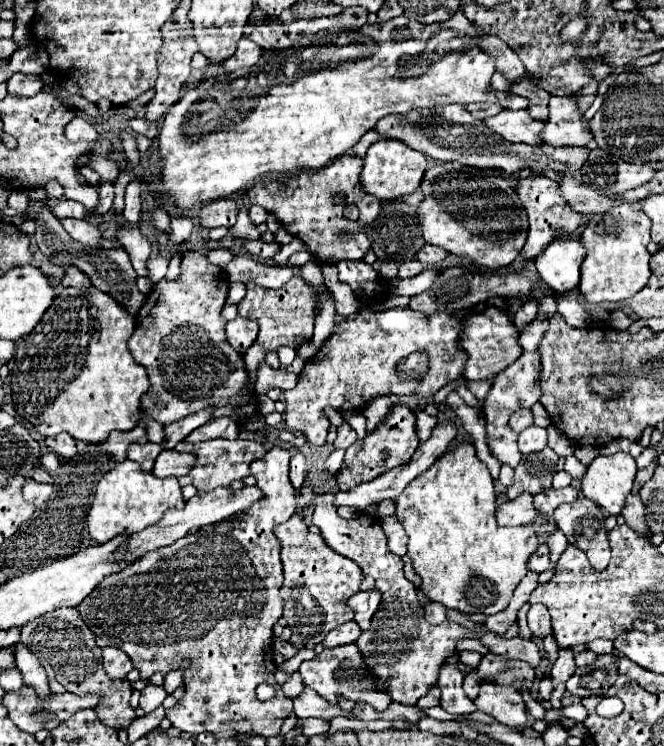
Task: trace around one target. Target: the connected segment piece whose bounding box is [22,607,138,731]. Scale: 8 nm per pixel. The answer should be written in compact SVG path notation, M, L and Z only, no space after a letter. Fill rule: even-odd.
M64 607L58 611L52 611L50 615L44 615L42 619L34 619L22 627L22 643L38 657L42 667L46 669L48 677L56 679L66 691L74 695L84 693L96 693L100 697L98 705L94 707L96 717L100 723L112 729L128 729L128 725L138 717L136 711L130 707L130 695L132 687L128 681L122 679L110 679L102 667L102 655L100 647L96 645L96 639L92 631L86 627L86 623L80 619L78 611L72 607Z

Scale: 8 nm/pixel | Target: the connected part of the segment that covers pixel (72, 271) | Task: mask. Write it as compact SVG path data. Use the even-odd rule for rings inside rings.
M66 267L66 275L62 279L64 287L78 287L78 289L88 289L90 287L90 279L86 279L86 275L82 275L82 271L78 271L78 267Z

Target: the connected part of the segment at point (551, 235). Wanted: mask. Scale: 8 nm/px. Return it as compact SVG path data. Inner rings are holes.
M530 175L526 179L518 179L516 183L516 191L518 191L518 197L528 213L528 221L530 221L530 231L528 231L528 239L526 239L526 245L522 247L520 255L526 263L530 261L536 261L538 255L542 255L542 251L556 239L560 237L562 233L574 233L580 225L580 213L576 211L570 211L570 205L562 199L560 191L558 191L558 185L548 179L548 177L536 177L536 175Z

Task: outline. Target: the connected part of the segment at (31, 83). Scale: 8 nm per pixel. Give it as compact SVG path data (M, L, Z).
M14 73L8 81L8 93L10 95L20 95L20 97L30 97L36 95L38 91L44 89L44 83L38 75L24 75L24 73Z

